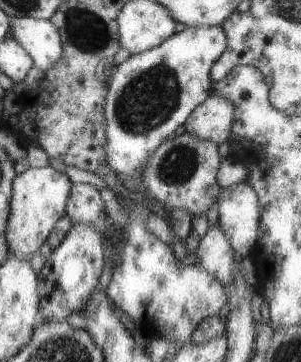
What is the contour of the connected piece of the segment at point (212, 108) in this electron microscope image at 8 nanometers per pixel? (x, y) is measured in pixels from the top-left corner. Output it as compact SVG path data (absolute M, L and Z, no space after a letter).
M209 95L184 121L184 129L202 140L212 141L216 146L227 141L230 127L234 121L234 103L220 95Z

